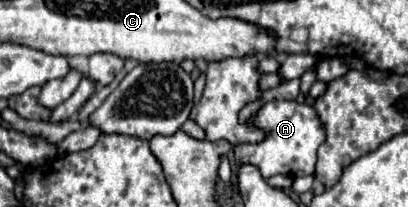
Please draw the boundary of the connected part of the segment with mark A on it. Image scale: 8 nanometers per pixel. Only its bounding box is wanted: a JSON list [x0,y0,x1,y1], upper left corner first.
[233,100,325,180]

